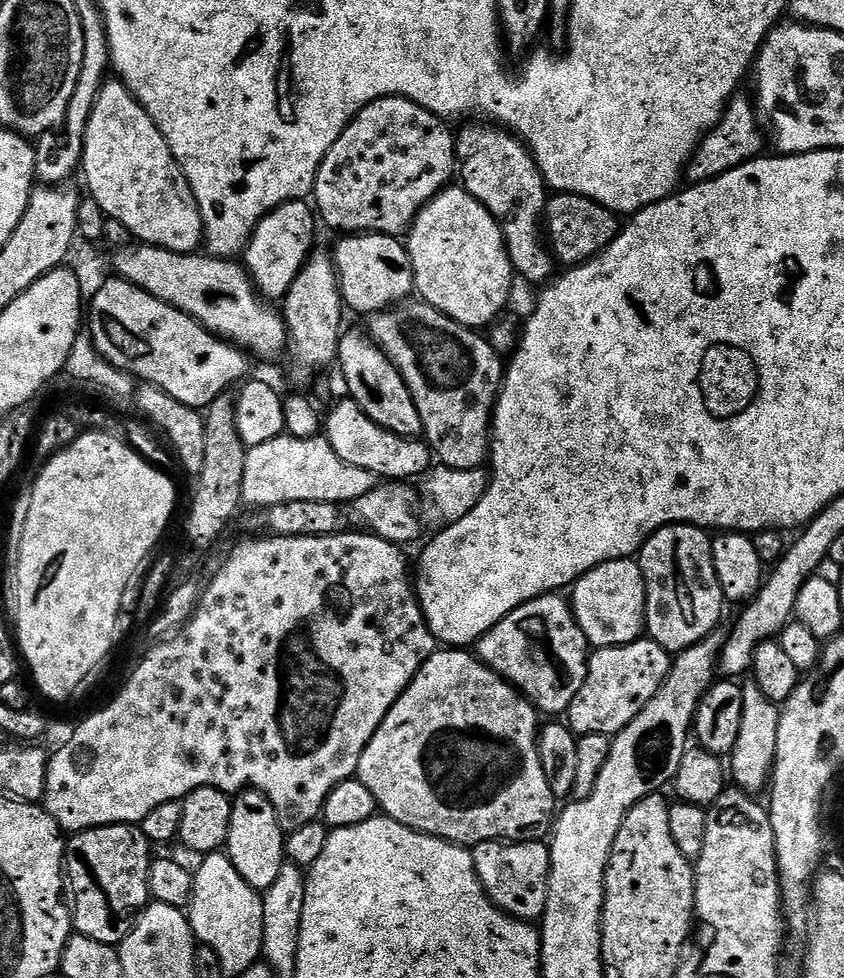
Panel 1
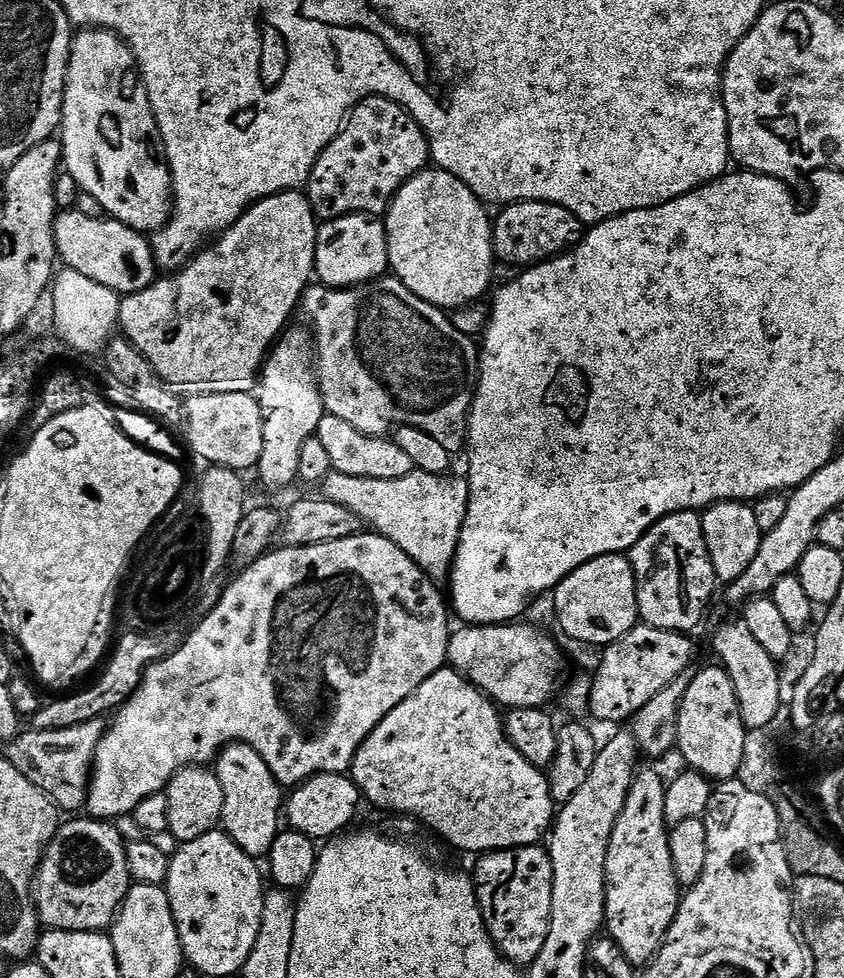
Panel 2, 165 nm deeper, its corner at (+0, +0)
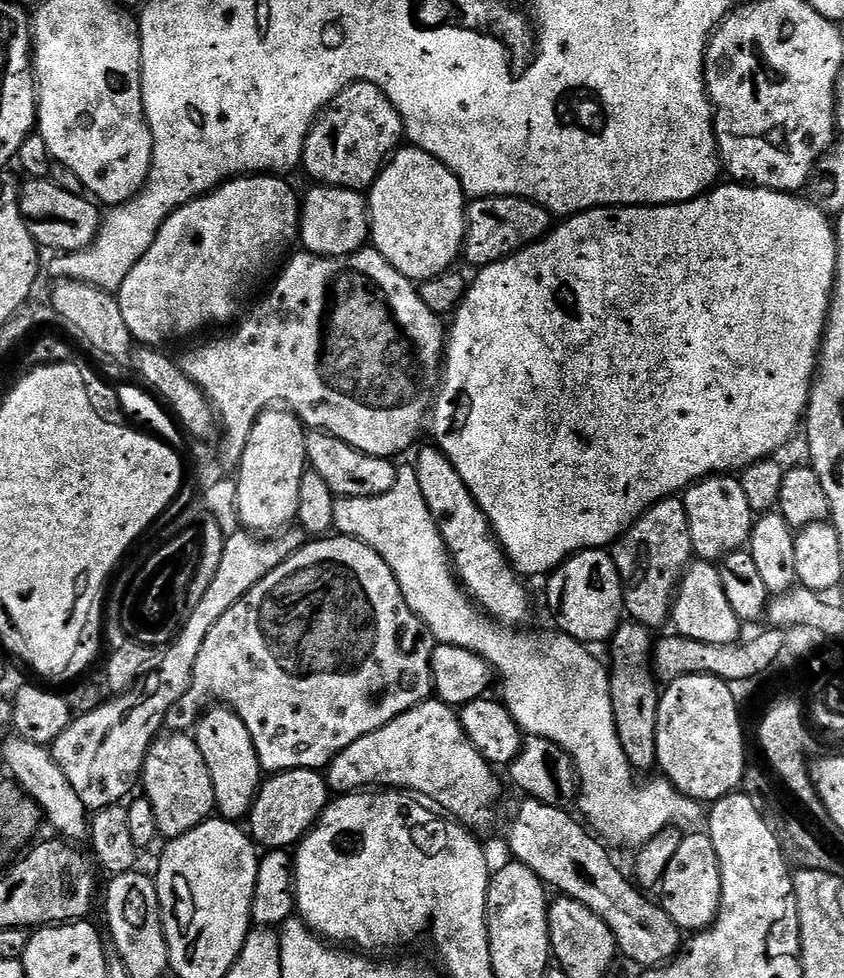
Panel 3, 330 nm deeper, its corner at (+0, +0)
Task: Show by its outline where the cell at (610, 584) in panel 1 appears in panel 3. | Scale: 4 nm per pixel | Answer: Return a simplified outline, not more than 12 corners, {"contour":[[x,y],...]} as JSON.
{"contour":[[608,550],[551,573],[559,631],[597,646],[622,623],[624,584]]}

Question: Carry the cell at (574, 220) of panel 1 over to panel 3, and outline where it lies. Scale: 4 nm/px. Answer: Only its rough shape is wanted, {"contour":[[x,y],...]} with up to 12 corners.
{"contour":[[521,196],[467,205],[462,256],[476,270],[543,240],[552,213]]}

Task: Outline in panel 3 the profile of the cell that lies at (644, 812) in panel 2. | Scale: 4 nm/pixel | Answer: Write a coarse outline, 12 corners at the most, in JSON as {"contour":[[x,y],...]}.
{"contour":[[622,622],[608,677],[618,742],[657,767],[653,629]]}

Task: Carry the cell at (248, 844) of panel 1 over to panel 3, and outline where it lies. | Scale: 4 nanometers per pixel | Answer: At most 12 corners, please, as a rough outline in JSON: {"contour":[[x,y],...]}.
{"contour":[[227,706],[194,739],[219,815],[240,822],[262,788],[246,722]]}

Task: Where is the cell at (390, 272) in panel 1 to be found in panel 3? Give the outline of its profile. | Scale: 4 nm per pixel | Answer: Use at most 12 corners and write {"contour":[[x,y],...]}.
{"contour":[[312,186],[298,240],[319,256],[349,256],[370,240],[367,199]]}

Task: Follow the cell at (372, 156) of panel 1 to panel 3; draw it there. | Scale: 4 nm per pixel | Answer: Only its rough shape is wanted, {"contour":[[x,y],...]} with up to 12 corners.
{"contour":[[378,86],[338,93],[302,168],[317,185],[371,189],[405,140]]}

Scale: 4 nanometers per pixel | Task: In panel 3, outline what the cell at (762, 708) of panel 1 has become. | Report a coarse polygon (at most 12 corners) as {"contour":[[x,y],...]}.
{"contour":[[712,562],[689,567],[676,590],[671,623],[711,644],[741,639]]}

